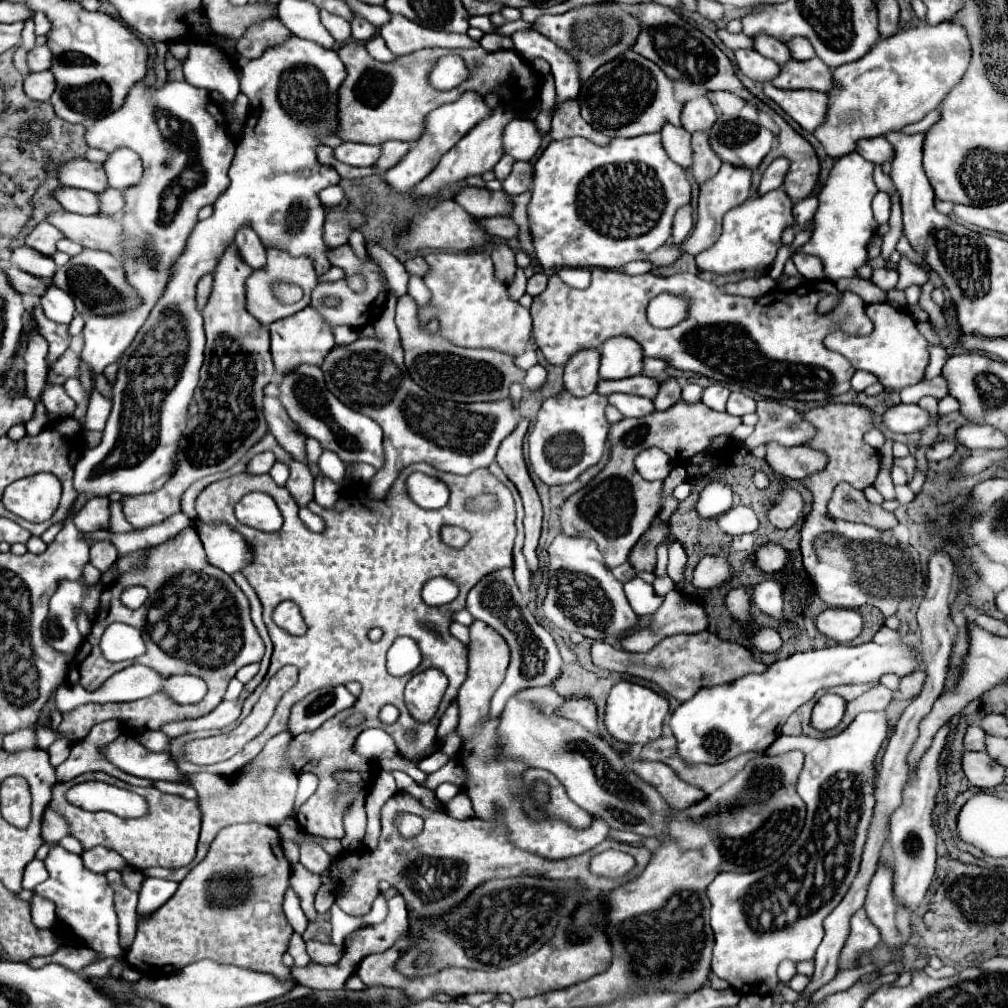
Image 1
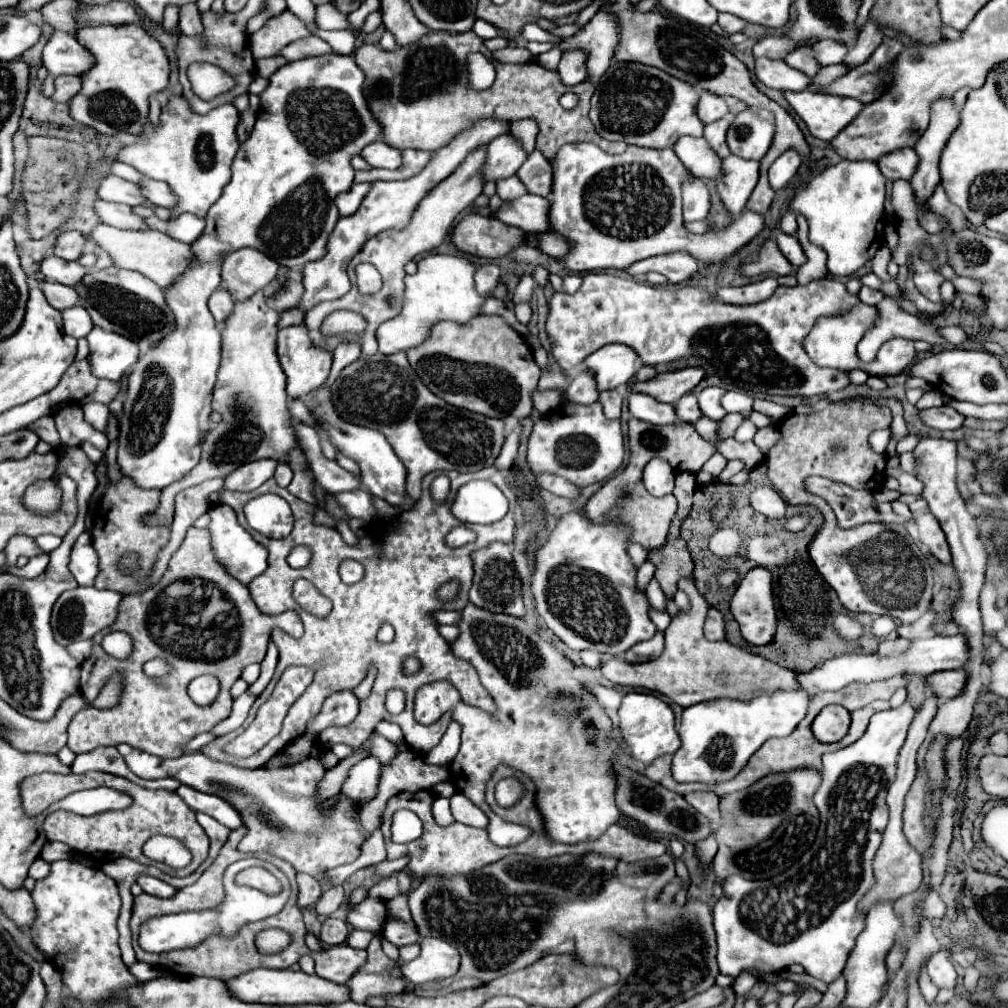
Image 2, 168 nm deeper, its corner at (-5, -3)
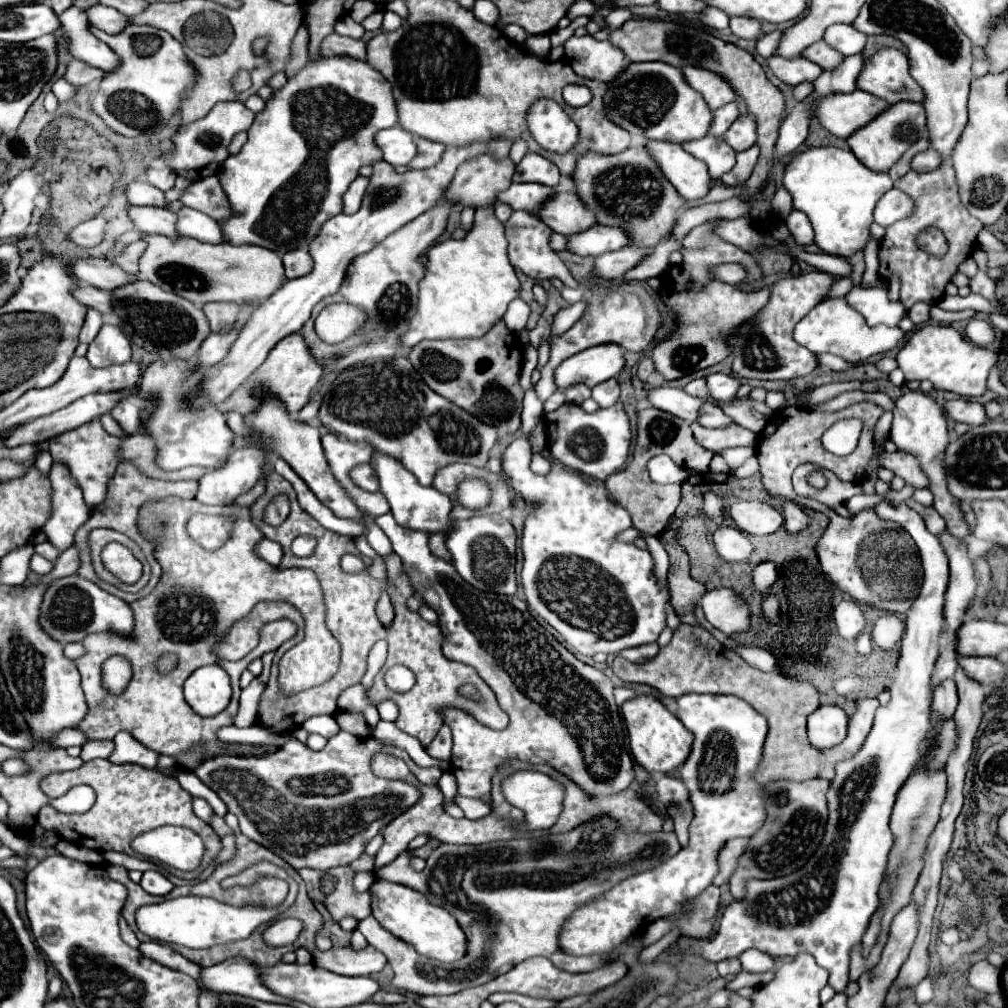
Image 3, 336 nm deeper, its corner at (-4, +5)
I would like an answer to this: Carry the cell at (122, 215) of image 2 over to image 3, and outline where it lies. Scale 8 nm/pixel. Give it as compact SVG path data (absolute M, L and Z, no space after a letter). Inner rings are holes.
M128 205L128 217L134 223L134 229L144 233L160 233L166 237L178 237L176 233L176 213L158 207L136 207Z

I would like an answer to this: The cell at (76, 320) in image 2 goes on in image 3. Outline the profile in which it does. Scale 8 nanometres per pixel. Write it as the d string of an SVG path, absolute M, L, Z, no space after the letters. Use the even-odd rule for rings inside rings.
M88 309L86 321L80 329L80 343L90 343L96 337L96 333L100 331L100 327L102 327L102 313L98 313L96 309Z

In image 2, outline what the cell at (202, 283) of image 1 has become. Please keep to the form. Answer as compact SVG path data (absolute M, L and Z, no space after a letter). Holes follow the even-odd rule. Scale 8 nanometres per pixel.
M217 289L211 299L209 299L209 311L213 313L215 321L221 325L233 311L233 301L231 301L231 295L225 291L225 289Z

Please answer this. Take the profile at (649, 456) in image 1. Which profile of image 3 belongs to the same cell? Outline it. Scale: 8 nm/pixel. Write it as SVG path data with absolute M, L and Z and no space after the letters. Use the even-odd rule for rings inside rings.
M658 455L648 461L648 473L654 483L684 483L688 477L688 471L678 467L670 457Z

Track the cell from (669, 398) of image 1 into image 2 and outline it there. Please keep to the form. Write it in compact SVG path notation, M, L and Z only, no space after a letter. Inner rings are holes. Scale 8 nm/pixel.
M687 393L683 399L675 403L675 411L679 413L679 419L685 423L695 423L701 419L701 411L697 407L697 397L693 393Z

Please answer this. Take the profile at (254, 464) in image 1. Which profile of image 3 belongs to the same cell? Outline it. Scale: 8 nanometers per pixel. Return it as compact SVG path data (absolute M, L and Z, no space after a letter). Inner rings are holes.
M252 447L236 449L222 469L206 473L198 481L196 499L204 505L230 505L240 493L250 491L264 473L266 453Z

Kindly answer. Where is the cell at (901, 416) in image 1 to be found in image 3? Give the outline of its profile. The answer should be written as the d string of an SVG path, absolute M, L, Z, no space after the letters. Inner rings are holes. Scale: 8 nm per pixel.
M952 399L944 403L944 411L952 421L968 423L968 425L982 425L986 423L986 413L980 403L966 401L966 399Z

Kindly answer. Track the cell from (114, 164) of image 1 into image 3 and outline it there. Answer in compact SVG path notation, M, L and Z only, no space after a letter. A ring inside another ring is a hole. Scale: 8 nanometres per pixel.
M208 177L198 183L192 183L184 191L180 201L182 201L182 205L198 209L216 221L226 219L230 215L230 207L228 207L226 195L218 183L218 177Z

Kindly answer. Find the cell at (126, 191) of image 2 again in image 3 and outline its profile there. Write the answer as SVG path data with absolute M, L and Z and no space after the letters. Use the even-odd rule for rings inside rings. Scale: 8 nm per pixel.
M132 181L126 191L124 191L126 199L132 205L156 205L156 207L166 207L166 199L164 193L160 189L156 189L150 183L144 181Z

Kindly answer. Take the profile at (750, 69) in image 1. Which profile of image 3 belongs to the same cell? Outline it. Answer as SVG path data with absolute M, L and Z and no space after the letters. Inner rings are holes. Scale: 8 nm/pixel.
M772 55L770 59L766 59L768 63L768 69L784 83L788 85L798 85L802 81L814 81L822 69L804 59L804 57L794 57L794 59L786 59L786 57L778 57L778 55Z

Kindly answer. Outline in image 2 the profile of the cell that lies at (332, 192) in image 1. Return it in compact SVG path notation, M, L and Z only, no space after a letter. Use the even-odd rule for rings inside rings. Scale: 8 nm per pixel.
M355 183L353 189L341 193L341 195L335 199L335 205L339 207L339 213L341 213L343 217L353 215L353 213L359 209L363 197L369 193L369 189L371 189L371 183L359 183L359 185Z

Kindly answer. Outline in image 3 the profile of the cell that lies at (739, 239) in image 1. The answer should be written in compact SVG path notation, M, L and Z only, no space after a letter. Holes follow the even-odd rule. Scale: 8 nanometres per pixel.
M644 145L630 147L618 155L584 153L576 161L572 179L578 199L598 217L598 223L622 229L630 243L654 247L672 235L682 197L678 197L674 185L662 177L662 169L654 165L654 157L650 157Z

